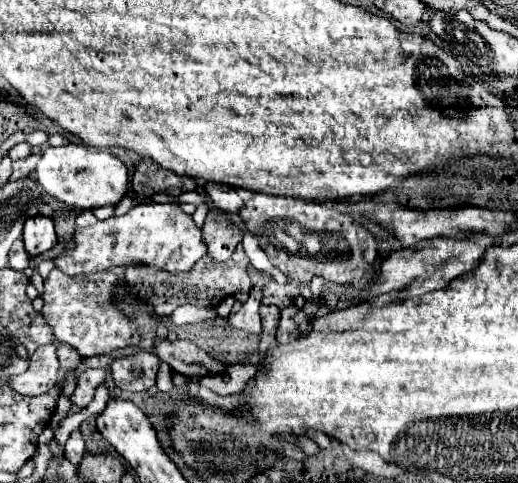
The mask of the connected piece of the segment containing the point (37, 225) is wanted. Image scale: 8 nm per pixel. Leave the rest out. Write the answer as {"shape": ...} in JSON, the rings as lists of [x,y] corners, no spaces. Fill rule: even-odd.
{"shape":[[[46,216],[28,218],[28,222],[24,224],[24,236],[22,238],[24,238],[26,250],[32,258],[44,254],[46,250],[50,250],[58,244],[58,234],[54,230],[54,222]]]}

